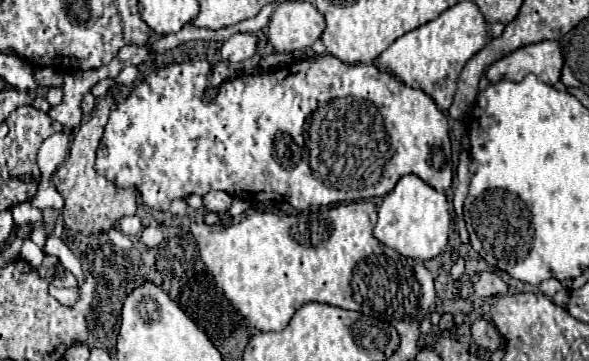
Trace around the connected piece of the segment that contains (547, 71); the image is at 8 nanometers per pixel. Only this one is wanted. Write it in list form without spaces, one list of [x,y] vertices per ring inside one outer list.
[[[539,41],[521,47],[503,59],[497,59],[491,63],[491,67],[487,67],[485,77],[491,83],[497,83],[501,79],[519,83],[525,75],[533,73],[539,81],[555,85],[561,77],[561,65],[561,45],[557,41]]]

